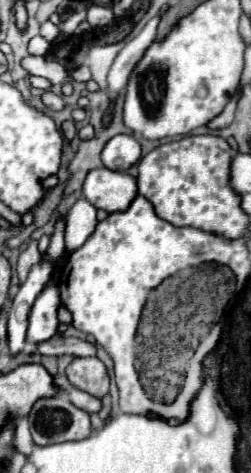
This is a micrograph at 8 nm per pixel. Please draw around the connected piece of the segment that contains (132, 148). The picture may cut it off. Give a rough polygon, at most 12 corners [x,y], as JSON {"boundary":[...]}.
{"boundary":[[132,134],[110,138],[102,150],[104,166],[130,170],[140,158]]}

